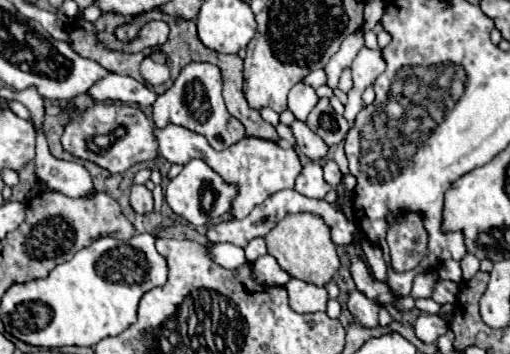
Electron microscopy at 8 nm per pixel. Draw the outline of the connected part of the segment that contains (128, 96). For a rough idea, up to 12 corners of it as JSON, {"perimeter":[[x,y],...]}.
{"perimeter":[[125,75],[99,79],[95,101],[153,105],[157,95]]}

